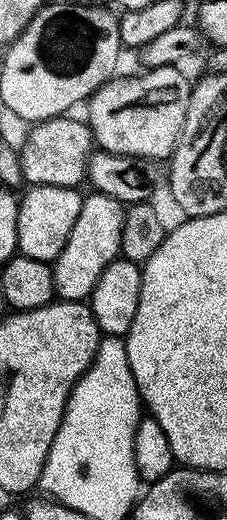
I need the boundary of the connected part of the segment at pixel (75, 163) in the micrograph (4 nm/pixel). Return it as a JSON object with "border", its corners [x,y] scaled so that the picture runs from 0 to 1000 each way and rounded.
{"border":[[[313,219],[185,231],[132,248],[119,271],[84,290],[101,342],[123,356],[229,354],[322,362],[370,352],[383,337],[383,306],[410,290],[401,248],[361,229],[326,231]]]}

